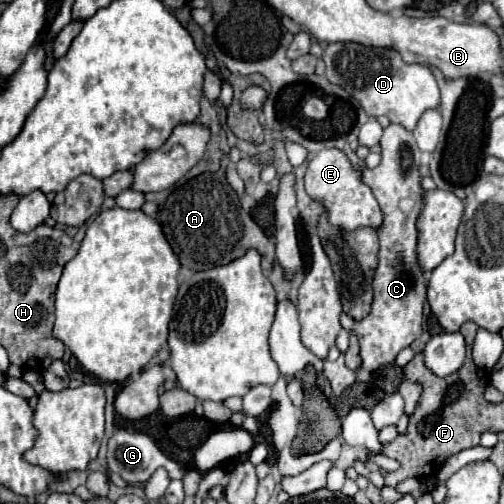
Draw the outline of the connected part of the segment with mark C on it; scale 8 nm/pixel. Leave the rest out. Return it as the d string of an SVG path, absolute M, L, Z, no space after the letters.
M389 124L381 138L381 164L373 170L363 170L365 184L371 186L381 210L385 212L383 228L377 230L381 250L379 250L379 266L373 280L373 304L371 312L353 324L343 324L345 330L355 332L361 348L361 370L359 378L365 380L373 370L381 366L393 364L395 356L409 346L421 334L423 324L423 302L427 294L425 274L417 266L417 230L415 218L421 212L421 150L417 150L417 142L413 132L403 126Z

